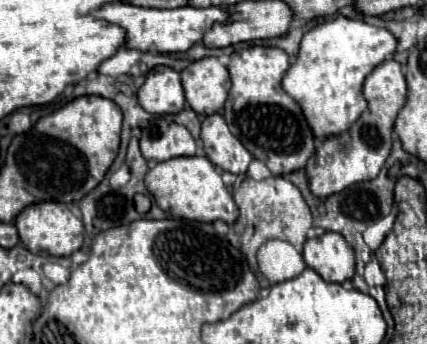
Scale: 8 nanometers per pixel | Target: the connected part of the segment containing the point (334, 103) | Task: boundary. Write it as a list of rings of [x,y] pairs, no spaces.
[[[347,16],[327,20],[303,36],[299,56],[283,78],[283,90],[303,106],[303,114],[307,122],[311,122],[315,136],[327,138],[331,134],[341,134],[359,118],[367,108],[363,82],[381,62],[393,58],[397,42],[399,40],[387,28]]]

